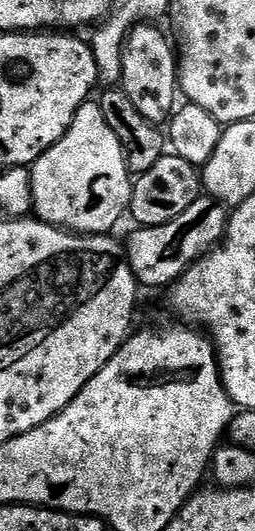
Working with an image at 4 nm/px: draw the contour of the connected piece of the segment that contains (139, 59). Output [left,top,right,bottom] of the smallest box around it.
[120,22,179,126]

